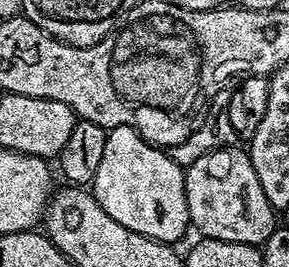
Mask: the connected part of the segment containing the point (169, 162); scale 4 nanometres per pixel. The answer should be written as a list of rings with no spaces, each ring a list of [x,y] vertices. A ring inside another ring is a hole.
[[[122,125],[110,130],[105,139],[105,156],[97,167],[97,175],[93,182],[93,192],[97,203],[105,207],[108,215],[113,215],[121,227],[129,227],[129,231],[137,231],[137,235],[145,235],[154,241],[176,243],[189,233],[191,216],[185,199],[185,183],[183,182],[184,166],[178,165],[171,158],[170,152],[160,146],[151,144],[135,129]]]

